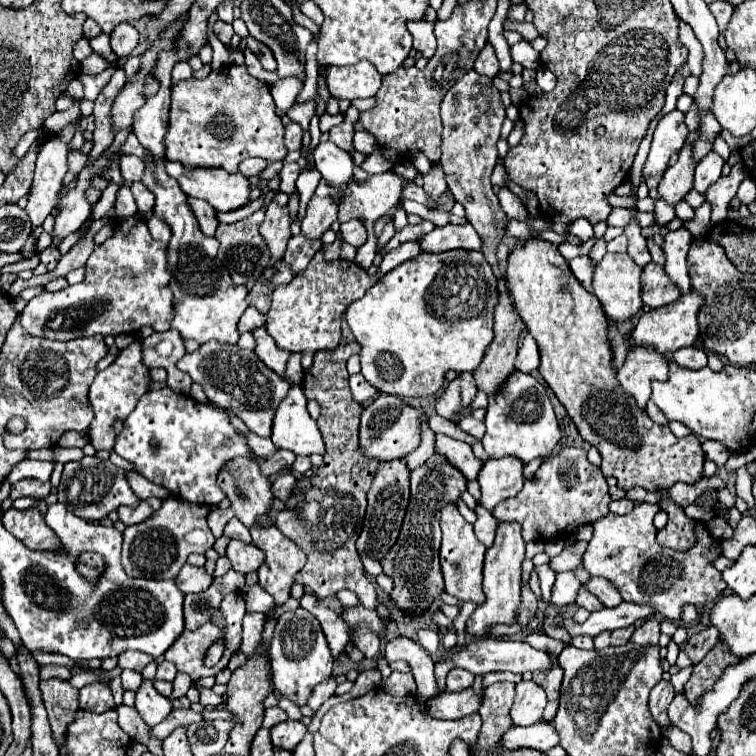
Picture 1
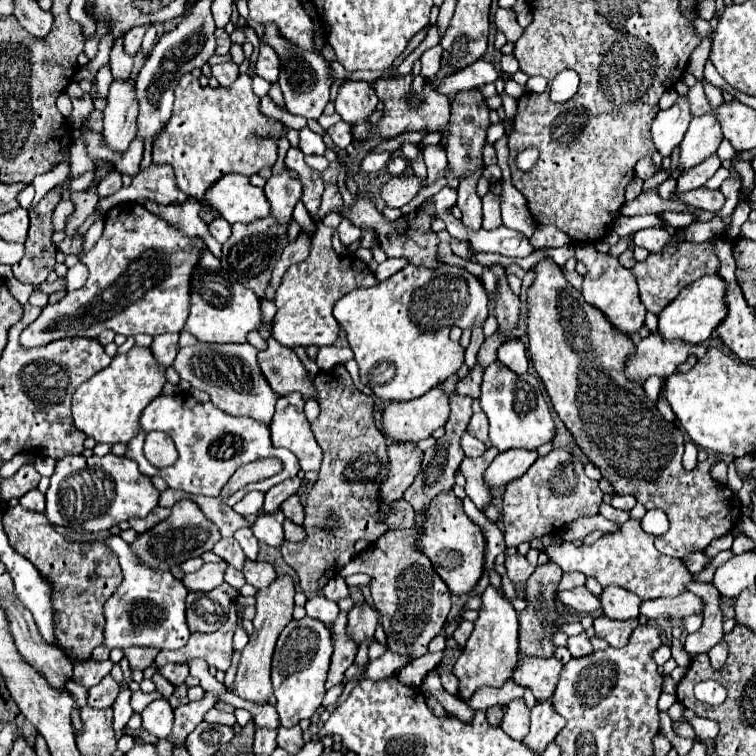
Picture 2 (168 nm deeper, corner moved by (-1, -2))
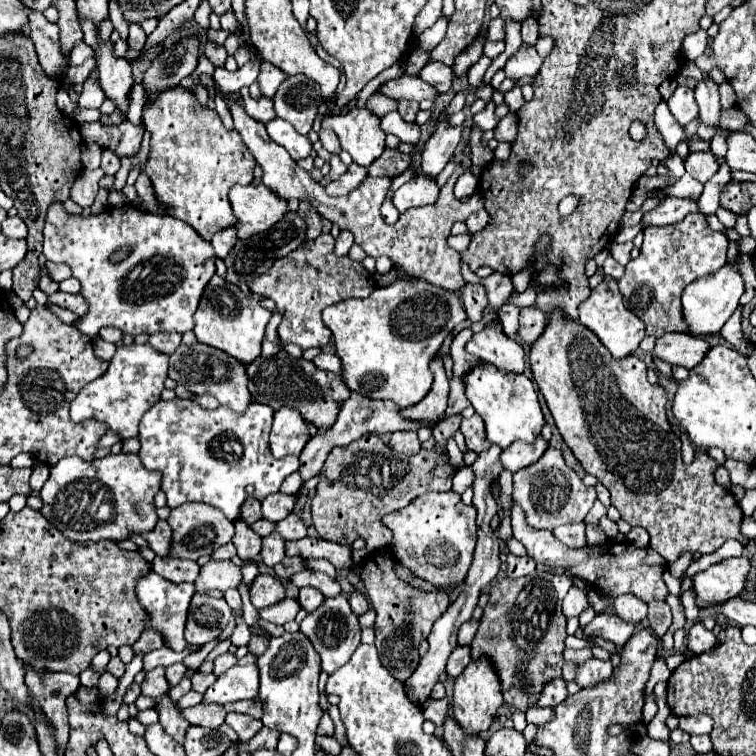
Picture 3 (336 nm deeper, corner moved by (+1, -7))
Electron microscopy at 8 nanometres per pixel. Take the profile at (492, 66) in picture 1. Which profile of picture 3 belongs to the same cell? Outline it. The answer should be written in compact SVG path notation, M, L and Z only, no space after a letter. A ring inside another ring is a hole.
M406 71L400 77L382 83L378 87L378 93L386 95L390 99L396 99L396 101L402 101L402 99L422 101L422 99L430 99L430 97L438 95L432 85L422 81L418 75L408 75Z

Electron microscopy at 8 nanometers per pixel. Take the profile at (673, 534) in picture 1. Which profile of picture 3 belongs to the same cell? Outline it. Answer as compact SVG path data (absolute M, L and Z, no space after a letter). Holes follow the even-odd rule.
M552 311L552 313L550 313L550 321L548 321L544 333L540 335L540 339L538 339L536 343L530 345L530 367L532 367L534 379L536 379L536 383L538 383L538 389L540 389L540 393L544 395L546 405L548 405L548 409L550 409L554 421L556 421L556 427L558 427L558 431L560 431L560 435L562 435L562 439L564 439L566 445L572 449L572 453L574 453L574 457L580 461L582 469L584 469L586 473L594 475L594 477L610 491L612 505L620 511L620 515L622 515L624 521L628 521L632 527L638 525L638 527L644 527L644 529L648 531L648 535L650 535L650 547L656 549L656 553L660 553L660 555L664 557L664 561L674 563L684 551L688 551L688 553L714 553L714 551L716 551L718 547L722 547L728 539L738 539L744 547L748 545L748 539L740 533L740 523L742 523L742 517L744 517L740 505L736 503L734 495L732 495L728 489L724 489L724 487L720 487L720 485L714 483L714 471L716 471L718 463L716 463L714 459L710 459L704 451L696 451L694 461L692 461L690 465L686 465L686 463L682 461L682 455L680 455L680 439L678 439L676 433L672 433L670 423L668 423L668 419L666 419L666 401L668 401L666 391L664 391L662 385L650 385L650 383L648 383L648 379L646 379L646 365L644 365L638 357L630 355L630 357L624 357L624 359L620 359L620 361L612 359L612 355L608 353L608 349L604 349L604 345L596 339L594 333L590 333L586 327L582 327L582 325L576 323L576 321L564 319L562 313Z

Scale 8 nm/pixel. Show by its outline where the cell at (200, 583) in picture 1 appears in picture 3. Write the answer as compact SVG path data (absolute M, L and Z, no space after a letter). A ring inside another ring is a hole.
M210 561L204 567L200 567L200 575L196 577L196 591L226 591L226 589L238 589L242 581L240 567L236 567L232 561Z

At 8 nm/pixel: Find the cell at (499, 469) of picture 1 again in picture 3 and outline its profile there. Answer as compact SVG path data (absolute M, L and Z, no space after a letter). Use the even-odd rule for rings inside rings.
M542 435L536 437L536 441L532 445L526 445L524 441L514 441L508 449L502 451L500 461L502 461L504 469L510 469L514 473L522 467L528 467L528 465L536 463L544 455L546 447L548 447L548 443Z

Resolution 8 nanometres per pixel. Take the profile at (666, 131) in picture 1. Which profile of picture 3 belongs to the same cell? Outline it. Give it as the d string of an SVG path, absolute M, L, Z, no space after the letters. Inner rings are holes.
M678 85L672 97L666 101L672 115L678 119L680 125L690 123L698 115L698 105L694 101L694 91L688 85Z

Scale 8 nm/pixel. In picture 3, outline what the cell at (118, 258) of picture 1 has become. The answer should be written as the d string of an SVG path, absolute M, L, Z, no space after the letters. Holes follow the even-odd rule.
M52 201L46 213L44 225L44 257L52 263L66 263L74 277L82 283L80 293L90 305L88 315L80 317L76 329L88 337L96 337L100 327L116 327L122 333L158 333L158 331L176 331L186 333L194 329L194 313L198 309L200 297L216 273L214 249L202 237L196 237L196 231L190 229L184 221L178 221L170 215L156 215L142 211L130 203L114 209L108 207L98 215L74 215L68 213L60 201ZM122 245L132 245L132 253L118 265L110 263L110 255Z

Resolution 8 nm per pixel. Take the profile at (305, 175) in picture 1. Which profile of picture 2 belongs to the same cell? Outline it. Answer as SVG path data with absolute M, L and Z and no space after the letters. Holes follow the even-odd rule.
M152 200L146 202L148 212L154 212L154 216L162 216L162 220L166 220L168 224L174 224L174 228L178 228L184 236L194 236L194 238L202 238L206 242L206 246L210 248L210 252L214 256L220 258L220 242L216 242L208 228L206 222L200 218L199 212L206 210L198 202L184 202L184 204L172 204L172 206L162 206L156 204Z

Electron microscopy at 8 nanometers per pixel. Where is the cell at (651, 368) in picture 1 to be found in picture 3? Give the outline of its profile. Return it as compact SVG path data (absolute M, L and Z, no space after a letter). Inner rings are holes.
M666 333L656 339L652 357L668 361L670 365L682 365L686 369L692 369L704 359L708 349L710 343L702 337L692 337L688 333Z

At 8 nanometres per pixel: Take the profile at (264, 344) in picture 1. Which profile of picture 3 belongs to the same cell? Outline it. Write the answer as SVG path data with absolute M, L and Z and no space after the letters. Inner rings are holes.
M280 351L274 357L258 357L252 365L246 367L248 373L248 391L256 403L270 405L272 409L292 407L298 409L306 423L312 423L318 431L328 431L334 421L340 405L348 399L346 383L330 371L318 369L312 361L294 359L286 351Z

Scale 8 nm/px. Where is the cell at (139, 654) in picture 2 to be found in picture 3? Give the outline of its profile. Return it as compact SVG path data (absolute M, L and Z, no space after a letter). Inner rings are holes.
M148 629L148 631L144 631L144 633L140 635L140 639L138 639L132 647L134 647L134 653L138 653L138 651L148 653L148 651L152 651L152 649L160 649L162 645L164 645L164 643L162 643L160 633Z

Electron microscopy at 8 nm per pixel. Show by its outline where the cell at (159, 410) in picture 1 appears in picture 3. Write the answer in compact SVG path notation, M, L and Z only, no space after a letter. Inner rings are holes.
M174 397L170 401L158 401L152 409L146 411L146 415L140 421L140 459L148 469L156 469L162 473L162 491L166 493L166 505L170 509L188 503L188 501L200 501L214 505L220 509L230 521L236 521L240 517L240 509L244 501L248 499L246 487L252 485L254 499L264 501L268 495L276 493L282 485L282 481L298 469L298 457L284 457L276 459L270 453L268 445L268 433L272 427L272 409L270 405L252 403L244 413L232 413L228 407L218 407L214 411L208 411L198 405L194 399L180 399Z

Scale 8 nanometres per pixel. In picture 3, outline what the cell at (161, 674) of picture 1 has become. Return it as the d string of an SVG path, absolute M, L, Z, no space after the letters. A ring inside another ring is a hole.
M174 663L174 665L166 667L166 679L168 679L168 683L170 683L172 687L174 687L182 677L184 677L184 673L186 673L184 663Z

